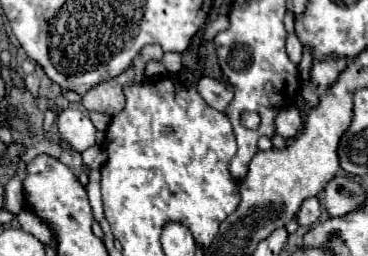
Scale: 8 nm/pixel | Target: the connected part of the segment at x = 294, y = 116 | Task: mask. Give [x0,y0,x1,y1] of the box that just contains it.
[275,107,301,139]

